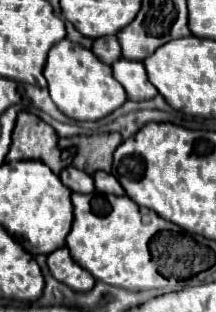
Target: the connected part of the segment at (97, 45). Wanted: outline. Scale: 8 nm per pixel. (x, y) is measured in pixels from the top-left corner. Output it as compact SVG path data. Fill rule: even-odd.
M105 36L105 38L97 38L93 42L93 48L91 48L97 58L105 64L113 64L121 58L121 46L119 46L119 40L117 36Z

